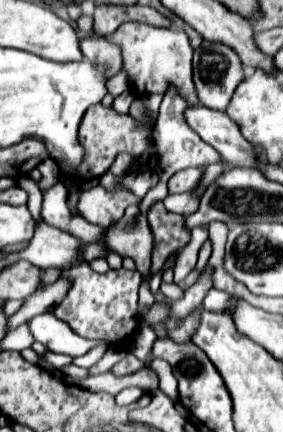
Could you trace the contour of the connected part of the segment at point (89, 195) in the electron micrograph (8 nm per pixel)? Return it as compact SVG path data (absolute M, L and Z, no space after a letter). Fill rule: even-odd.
M94 186L90 190L84 190L80 194L80 202L78 202L78 210L80 214L96 226L108 228L110 224L114 224L128 206L132 204L140 204L142 198L132 194L126 188L116 188L116 190L106 190L104 186Z

